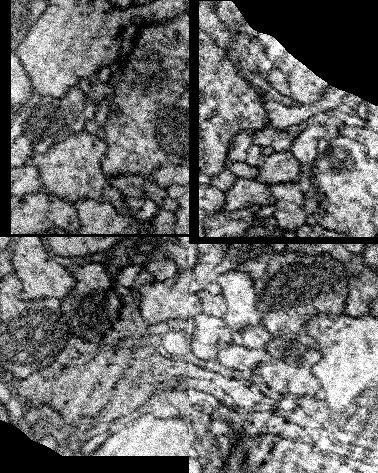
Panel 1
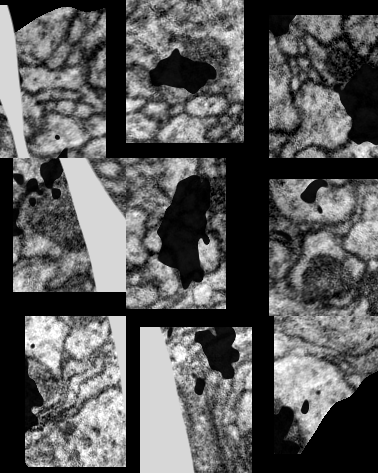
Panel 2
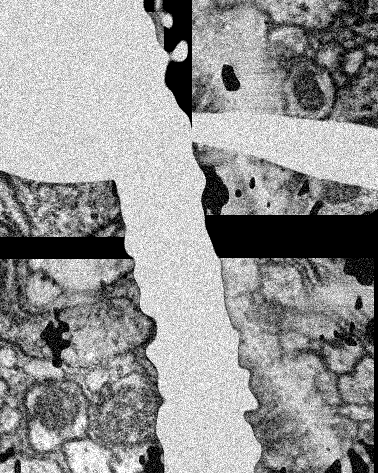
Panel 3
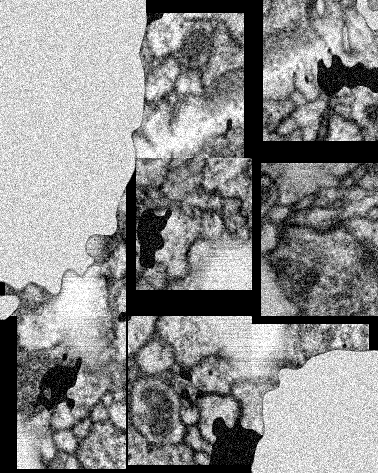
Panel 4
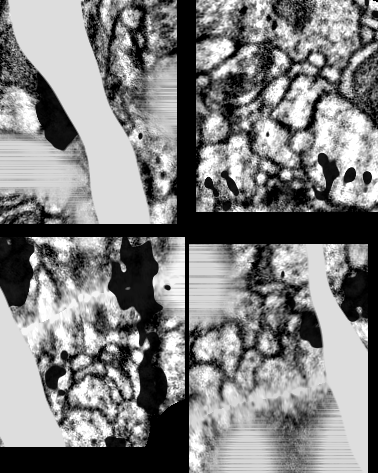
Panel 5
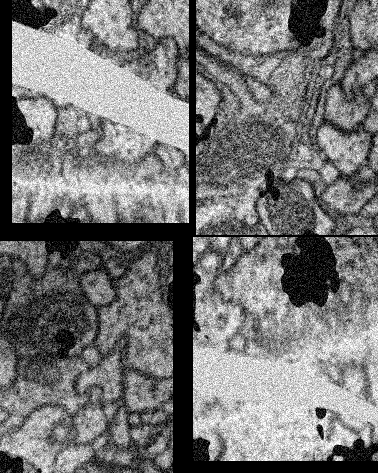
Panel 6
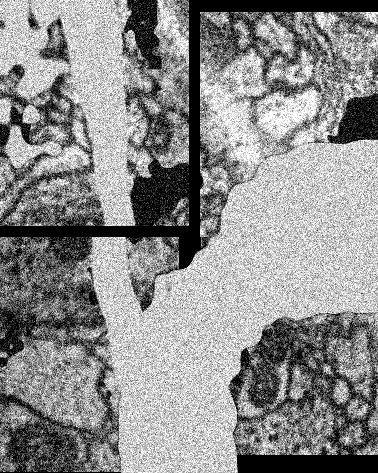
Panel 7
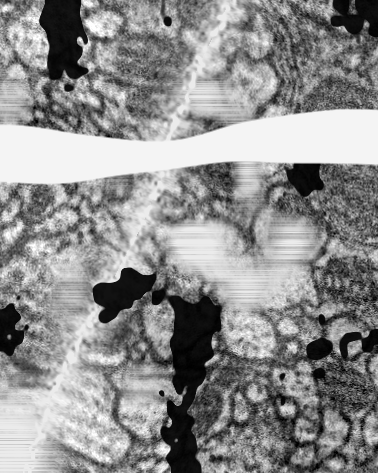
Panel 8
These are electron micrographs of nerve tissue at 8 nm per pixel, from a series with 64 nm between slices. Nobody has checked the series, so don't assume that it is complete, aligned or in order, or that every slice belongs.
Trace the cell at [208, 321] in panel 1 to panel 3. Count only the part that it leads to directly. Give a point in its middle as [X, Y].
[342, 357]

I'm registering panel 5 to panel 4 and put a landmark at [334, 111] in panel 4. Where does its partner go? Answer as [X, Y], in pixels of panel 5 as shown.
[73, 400]

